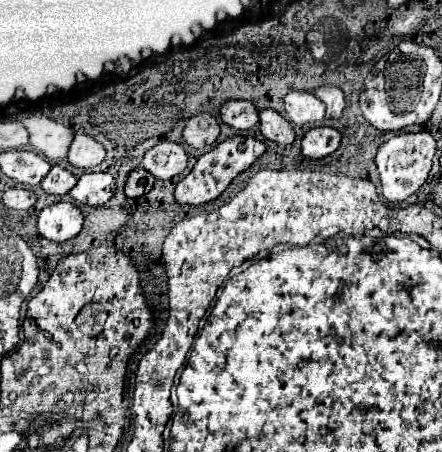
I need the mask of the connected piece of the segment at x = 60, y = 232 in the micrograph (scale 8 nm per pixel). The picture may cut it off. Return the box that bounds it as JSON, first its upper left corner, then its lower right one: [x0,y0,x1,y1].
[38,201,82,241]

